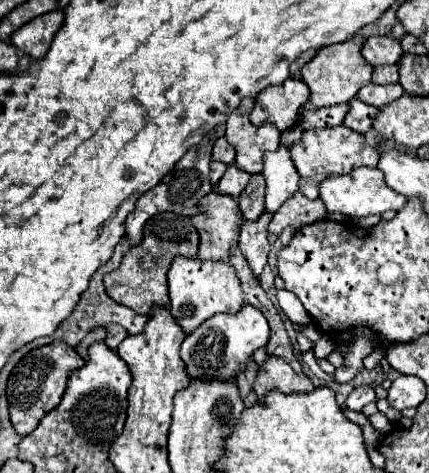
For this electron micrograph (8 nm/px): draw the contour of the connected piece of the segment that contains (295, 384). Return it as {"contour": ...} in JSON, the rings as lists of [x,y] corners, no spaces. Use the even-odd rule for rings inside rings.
{"contour":[[[268,358],[264,366],[258,370],[254,392],[260,402],[266,400],[266,394],[272,390],[280,390],[282,394],[308,394],[314,390],[314,384],[308,376],[296,374],[288,362],[282,358]]]}

